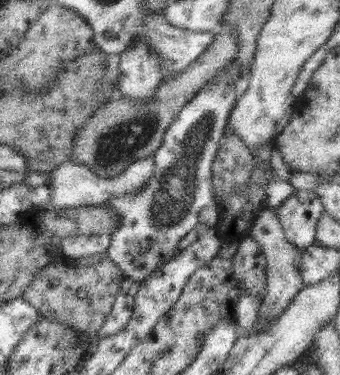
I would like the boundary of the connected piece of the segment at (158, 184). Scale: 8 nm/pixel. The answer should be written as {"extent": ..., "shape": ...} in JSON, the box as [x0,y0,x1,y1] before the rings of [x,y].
{"extent":[100,64,239,284],"shape":[[[235,64],[220,69],[210,81],[211,88],[199,91],[170,124],[162,145],[155,151],[151,180],[135,193],[125,193],[120,198],[110,195],[100,206],[121,215],[121,226],[111,233],[105,254],[124,272],[126,279],[140,284],[178,255],[177,243],[197,227],[202,211],[217,201],[211,167],[236,101],[234,84],[239,78]]]}

